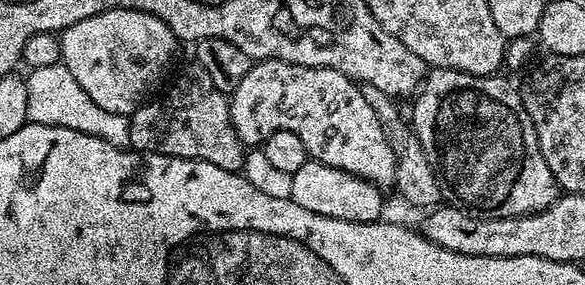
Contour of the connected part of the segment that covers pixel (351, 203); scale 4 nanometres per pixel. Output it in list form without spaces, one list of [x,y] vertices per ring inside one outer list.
[[[308,159],[296,173],[291,174],[291,178],[293,179],[293,191],[290,198],[294,204],[305,207],[305,211],[313,211],[322,217],[332,217],[342,221],[356,221],[362,225],[380,220],[384,216],[384,194],[379,186],[357,175],[334,169],[320,161]]]

